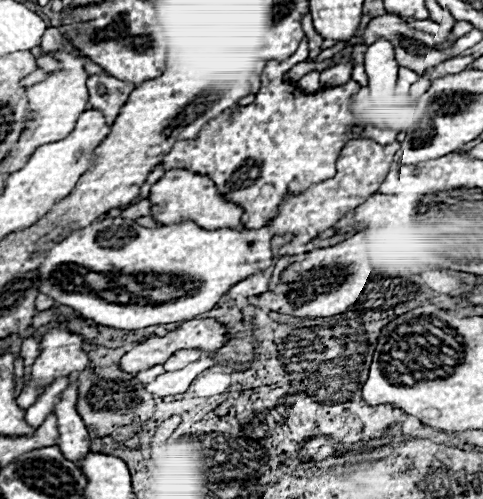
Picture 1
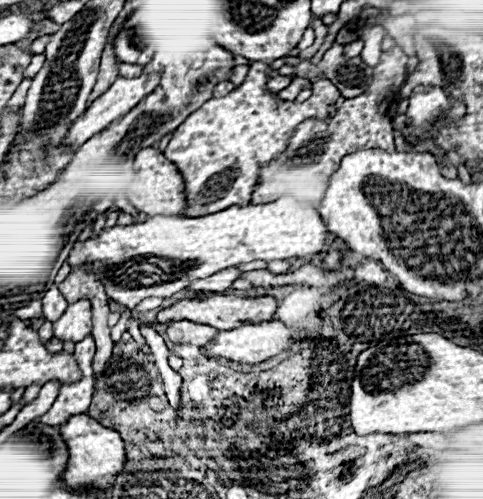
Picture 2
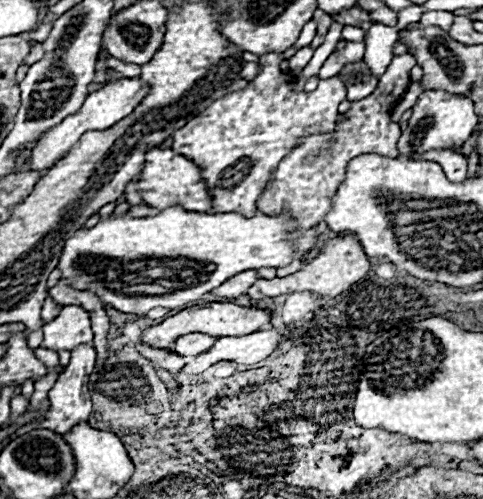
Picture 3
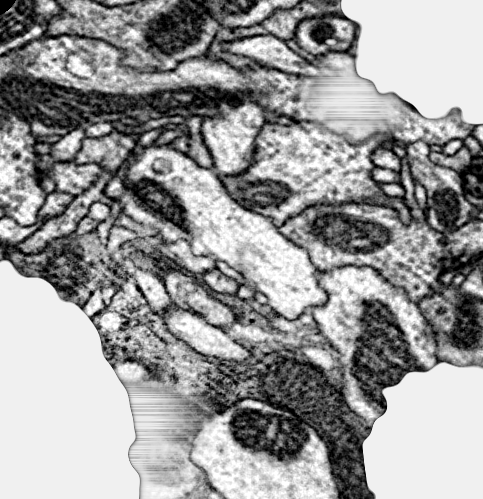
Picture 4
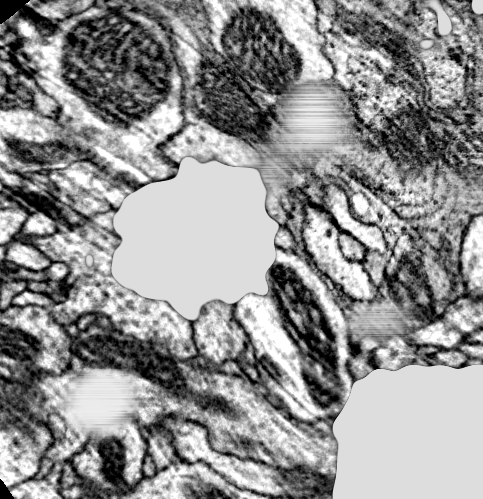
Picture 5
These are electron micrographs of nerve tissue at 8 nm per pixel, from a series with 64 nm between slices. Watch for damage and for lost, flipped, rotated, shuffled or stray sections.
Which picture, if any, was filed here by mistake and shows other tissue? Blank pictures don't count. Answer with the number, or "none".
none

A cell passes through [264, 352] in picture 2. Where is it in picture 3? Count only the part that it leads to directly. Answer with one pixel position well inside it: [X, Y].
[252, 349]

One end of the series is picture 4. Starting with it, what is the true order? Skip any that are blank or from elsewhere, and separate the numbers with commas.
4, 2, 3, 5, 1

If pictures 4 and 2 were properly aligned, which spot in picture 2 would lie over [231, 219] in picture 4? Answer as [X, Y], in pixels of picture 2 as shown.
[202, 234]

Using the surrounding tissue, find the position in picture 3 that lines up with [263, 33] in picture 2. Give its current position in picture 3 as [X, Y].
[266, 27]

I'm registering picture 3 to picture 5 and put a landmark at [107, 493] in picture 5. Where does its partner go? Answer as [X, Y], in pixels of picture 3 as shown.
[106, 6]

